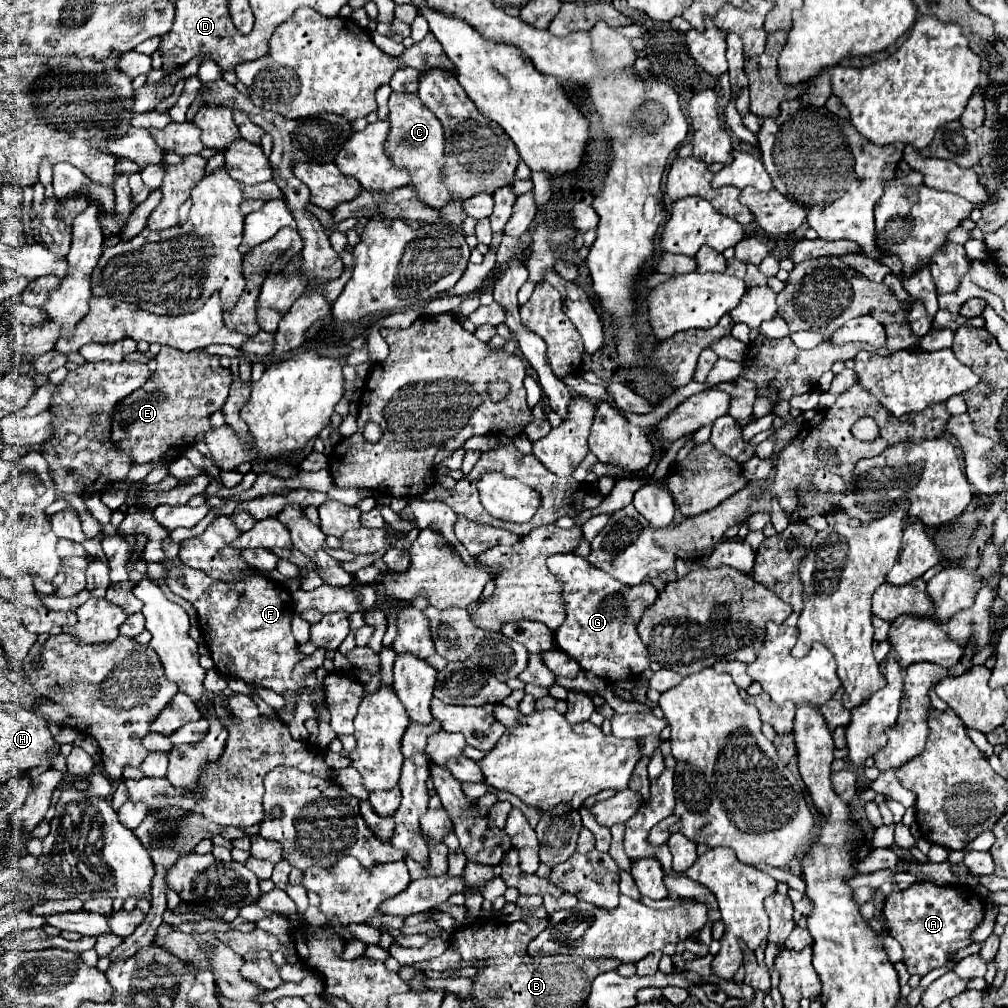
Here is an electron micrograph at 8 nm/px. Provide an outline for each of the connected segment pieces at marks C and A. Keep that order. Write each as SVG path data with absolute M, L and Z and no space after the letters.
M393 92L389 98L389 122L391 130L387 134L385 150L395 166L403 166L411 174L411 186L419 194L419 200L431 208L443 208L451 202L445 184L441 182L439 174L443 170L443 126L437 116L423 106L417 94L407 92Z
M915 882L909 888L887 896L883 916L887 934L903 948L903 962L909 974L925 976L927 972L947 964L959 948L973 942L971 934L981 924L985 908L979 896L969 888L941 888L933 882Z

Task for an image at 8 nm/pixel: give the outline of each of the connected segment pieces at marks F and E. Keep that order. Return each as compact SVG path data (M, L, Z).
M181 564L167 570L167 586L195 606L197 624L215 660L217 672L227 678L245 680L255 688L269 688L277 694L283 694L285 690L299 690L291 680L291 670L303 660L299 644L291 634L295 604L291 594L281 594L283 586L279 582L261 574L241 578L241 582L221 582Z
M161 346L161 352L155 356L155 360L157 360L157 372L147 380L143 388L127 396L117 406L111 428L111 440L119 446L119 452L131 456L135 466L151 464L151 468L171 464L175 458L183 456L187 448L205 438L205 432L211 428L209 414L221 410L223 402L227 400L229 386L233 382L231 372L219 364L219 356L211 356L205 350L183 354L181 350L175 350L171 346Z

